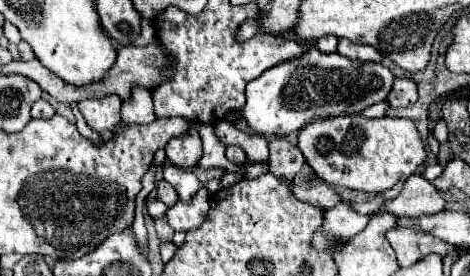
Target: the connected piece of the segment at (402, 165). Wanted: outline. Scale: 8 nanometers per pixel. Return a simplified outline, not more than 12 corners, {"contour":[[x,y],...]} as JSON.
{"contour":[[408,118],[310,122],[298,148],[328,184],[378,194],[426,160]]}

